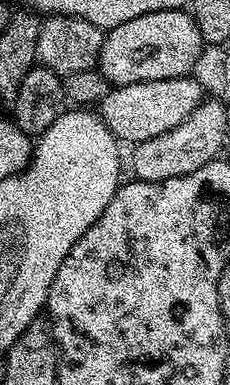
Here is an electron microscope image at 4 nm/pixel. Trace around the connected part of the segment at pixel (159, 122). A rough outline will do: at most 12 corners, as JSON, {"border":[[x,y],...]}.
{"border":[[185,76],[112,86],[100,119],[121,143],[178,128],[206,93]]}

